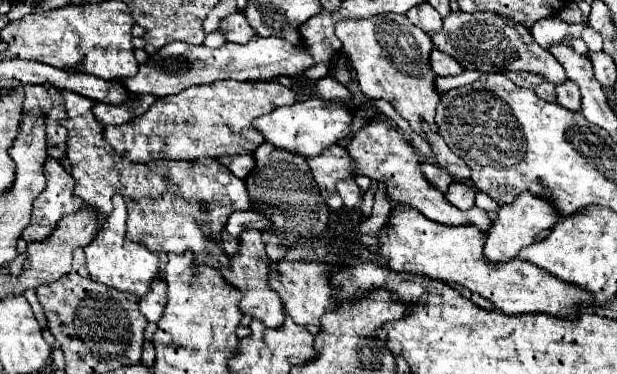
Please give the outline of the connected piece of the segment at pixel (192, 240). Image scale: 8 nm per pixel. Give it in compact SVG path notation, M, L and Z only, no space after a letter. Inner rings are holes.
M61 92L65 98L65 106L67 106L67 114L69 120L63 122L63 126L67 128L67 158L71 162L71 174L75 178L75 196L83 198L83 202L91 208L95 208L99 214L107 216L111 214L111 198L115 192L119 192L125 198L127 204L127 238L129 240L141 240L151 252L161 256L161 272L159 276L163 276L163 266L167 262L167 252L179 252L179 248L191 248L195 254L195 262L199 264L207 264L211 268L219 268L221 262L227 262L225 252L219 248L219 244L215 242L207 242L199 230L199 226L195 224L197 220L205 220L211 226L211 234L219 234L227 222L227 218L235 212L235 210L251 210L251 198L247 198L247 188L243 186L243 180L235 178L229 174L229 170L217 160L217 158L199 158L195 162L187 162L187 160L159 160L159 162L147 162L147 164L139 164L139 162L131 162L119 154L115 154L115 150L105 142L103 138L103 130L105 126L99 126L97 118L93 118L93 110L91 106L95 106L95 102L91 102L91 98L83 98L79 94L73 92ZM205 204L205 212L201 210L201 206Z

